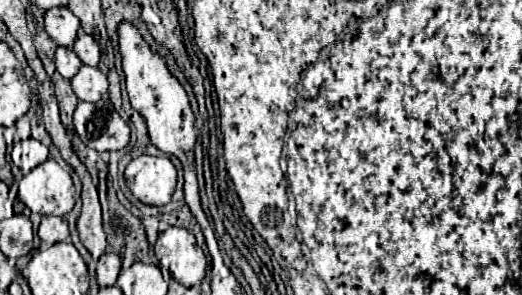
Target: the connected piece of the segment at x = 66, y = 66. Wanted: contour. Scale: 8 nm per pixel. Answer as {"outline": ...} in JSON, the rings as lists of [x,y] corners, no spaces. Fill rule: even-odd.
{"outline":[[[58,46],[56,50],[56,68],[58,72],[64,76],[64,78],[72,78],[78,70],[80,70],[82,62],[80,58],[74,54],[72,48],[66,48],[66,46]]]}

